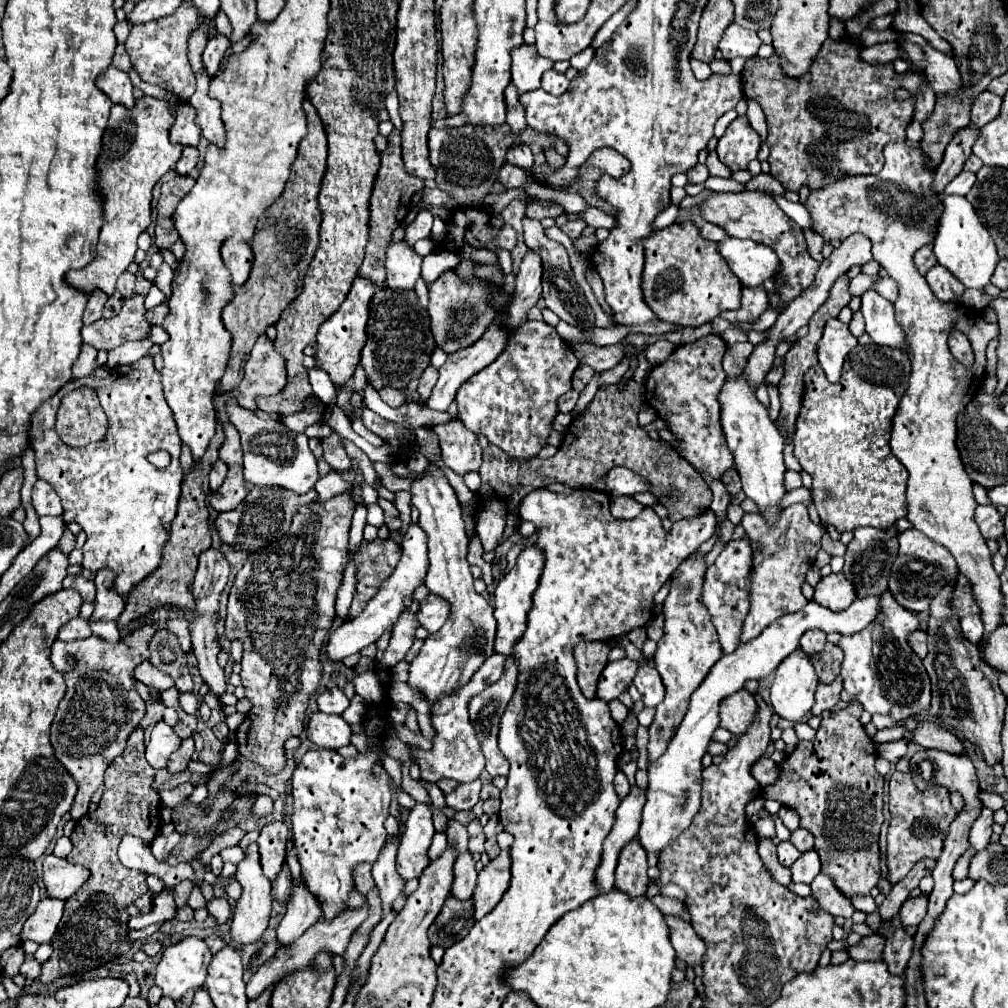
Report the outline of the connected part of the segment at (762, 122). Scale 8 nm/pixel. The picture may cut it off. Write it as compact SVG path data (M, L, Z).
M752 99L746 100L748 104L746 116L750 121L750 125L752 125L752 128L760 135L761 141L765 142L768 136L768 128L762 108Z

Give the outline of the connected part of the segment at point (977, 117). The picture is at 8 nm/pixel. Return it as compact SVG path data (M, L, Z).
M982 91L980 95L976 95L974 103L972 103L972 113L970 113L970 121L976 127L984 127L988 121L996 119L1000 113L1000 105L1002 105L1002 97L998 97L992 91Z

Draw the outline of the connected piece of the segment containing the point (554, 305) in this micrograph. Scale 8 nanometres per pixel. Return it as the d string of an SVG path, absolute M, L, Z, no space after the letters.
M524 217L522 223L524 223L524 241L526 241L526 245L530 249L536 249L542 255L542 267L544 267L544 275L542 275L544 291L542 291L542 297L546 301L546 307L552 309L562 321L566 321L570 325L576 325L576 327L582 327L582 329L592 329L594 327L594 313L592 313L592 309L590 309L590 305L588 305L588 301L584 297L584 291L578 287L578 283L574 279L566 249L562 245L556 245L556 241L550 241L544 235L544 227L540 225L538 219Z

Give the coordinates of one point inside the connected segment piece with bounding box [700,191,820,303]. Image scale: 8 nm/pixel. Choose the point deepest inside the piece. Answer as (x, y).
(754, 215)

